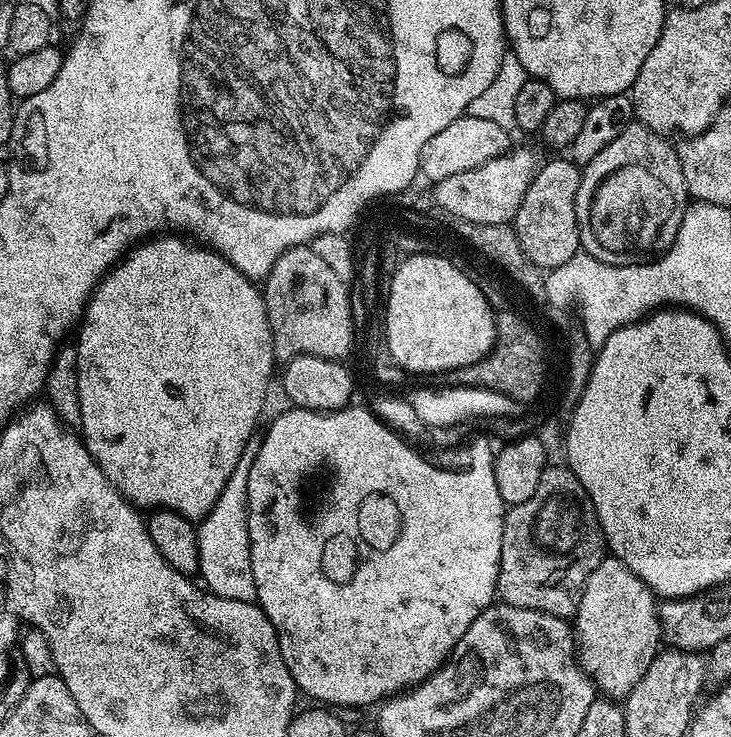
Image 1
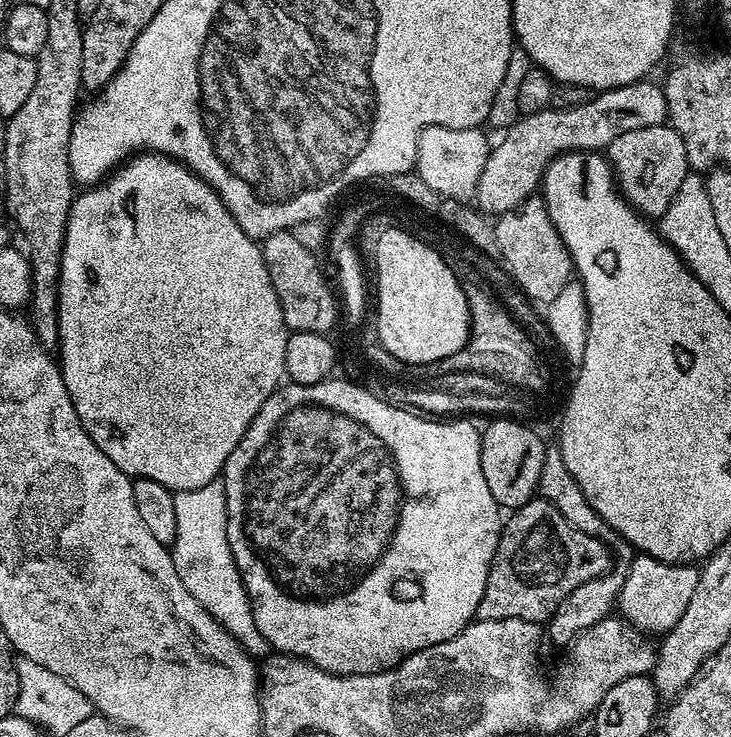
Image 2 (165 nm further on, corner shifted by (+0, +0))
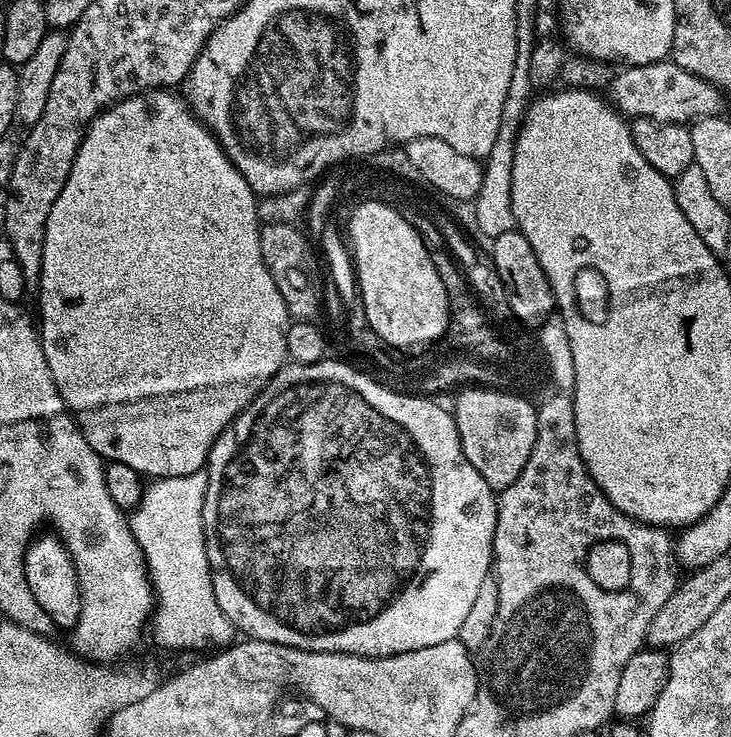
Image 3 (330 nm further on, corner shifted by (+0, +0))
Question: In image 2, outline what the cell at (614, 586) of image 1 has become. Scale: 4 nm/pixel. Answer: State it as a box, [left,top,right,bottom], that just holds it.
[618,555,700,634]

